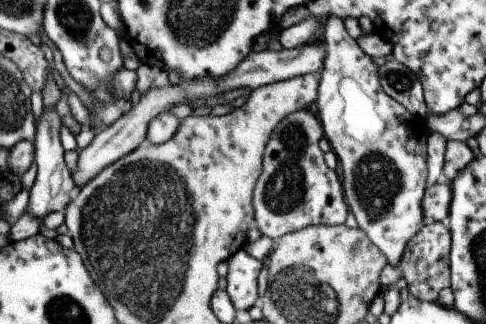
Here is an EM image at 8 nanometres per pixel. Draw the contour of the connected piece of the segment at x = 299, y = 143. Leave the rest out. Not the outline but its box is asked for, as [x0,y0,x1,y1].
[253,109,351,239]

